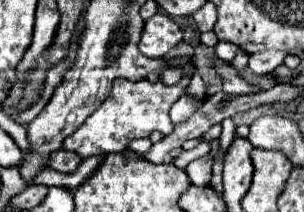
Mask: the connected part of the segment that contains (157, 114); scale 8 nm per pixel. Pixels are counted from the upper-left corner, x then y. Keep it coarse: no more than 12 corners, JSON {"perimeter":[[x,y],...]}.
{"perimeter":[[116,79],[62,148],[82,159],[168,135],[188,83]]}

